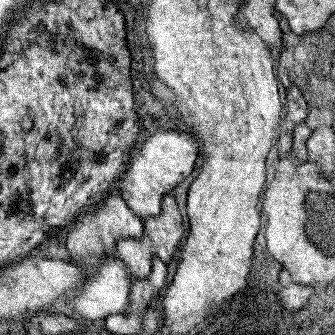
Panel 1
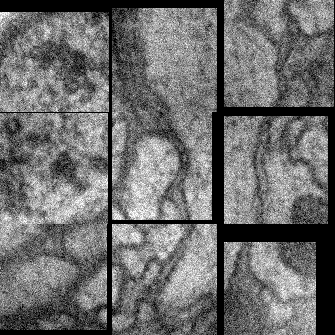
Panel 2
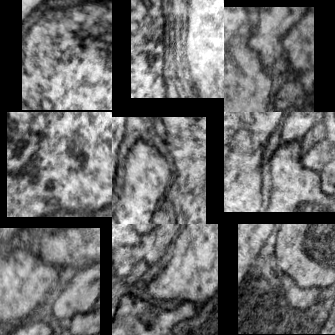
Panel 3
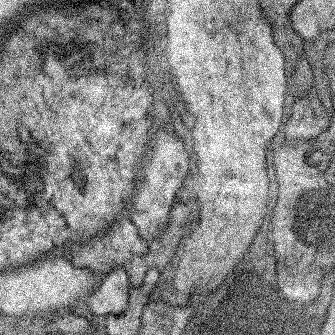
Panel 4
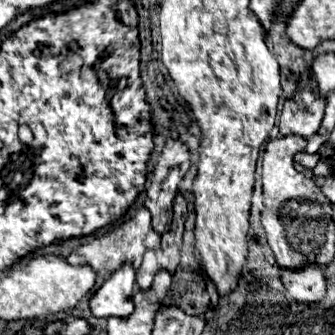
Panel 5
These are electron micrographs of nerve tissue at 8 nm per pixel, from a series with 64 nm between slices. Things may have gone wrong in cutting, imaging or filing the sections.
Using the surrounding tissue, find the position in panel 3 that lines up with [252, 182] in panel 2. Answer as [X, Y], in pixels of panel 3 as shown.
[256, 178]

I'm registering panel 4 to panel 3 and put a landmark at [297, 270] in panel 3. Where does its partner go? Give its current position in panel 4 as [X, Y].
[290, 261]

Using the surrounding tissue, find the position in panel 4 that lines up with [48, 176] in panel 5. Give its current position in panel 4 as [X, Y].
[58, 185]

